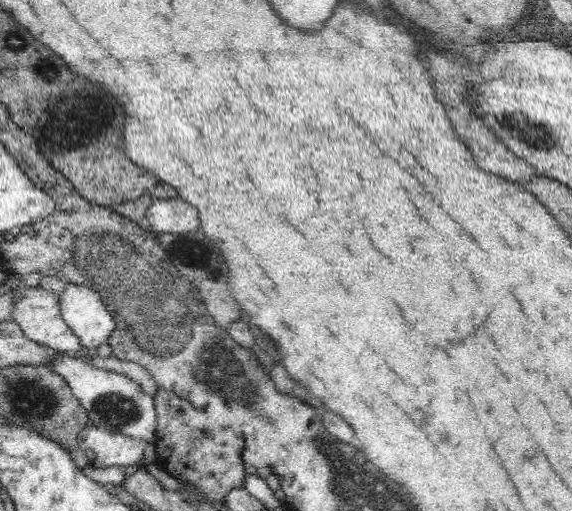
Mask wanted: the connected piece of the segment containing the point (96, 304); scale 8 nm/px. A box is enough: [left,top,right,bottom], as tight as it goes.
[59,284,115,347]

